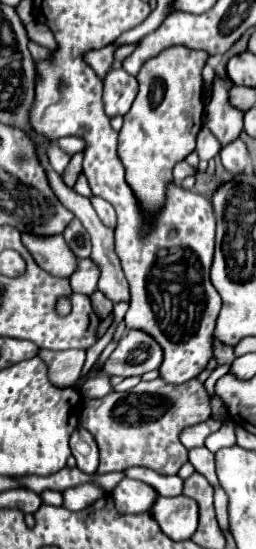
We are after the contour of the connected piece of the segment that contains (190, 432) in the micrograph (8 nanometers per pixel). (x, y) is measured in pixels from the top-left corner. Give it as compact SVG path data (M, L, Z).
M208 418L208 420L202 422L202 424L184 428L184 430L180 432L180 442L182 442L188 450L198 448L198 446L204 446L206 436L212 434L212 432L216 432L216 430L220 430L220 426L222 426L222 424L220 424L216 418Z

